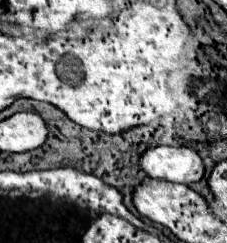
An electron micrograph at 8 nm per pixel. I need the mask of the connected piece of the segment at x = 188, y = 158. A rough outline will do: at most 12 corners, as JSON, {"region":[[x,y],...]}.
{"region":[[153,146],[139,156],[141,168],[169,182],[203,178],[193,148]]}

